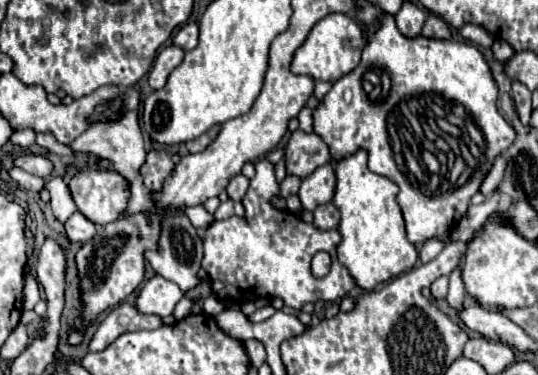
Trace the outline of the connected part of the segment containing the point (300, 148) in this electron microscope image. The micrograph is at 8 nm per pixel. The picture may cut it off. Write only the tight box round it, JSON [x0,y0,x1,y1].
[284,130,332,180]

